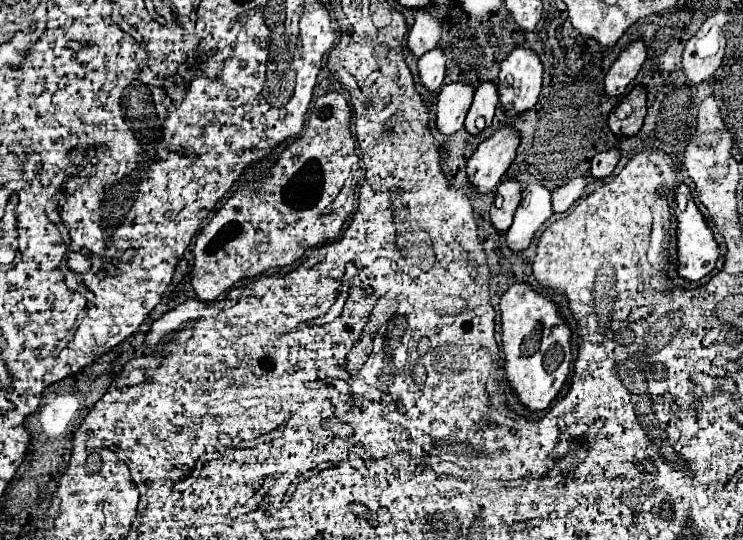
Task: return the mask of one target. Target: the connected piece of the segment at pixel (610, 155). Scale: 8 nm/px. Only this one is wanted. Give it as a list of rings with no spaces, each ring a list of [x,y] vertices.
[[[608,150],[604,154],[596,154],[596,158],[592,158],[592,170],[590,170],[592,176],[596,180],[608,178],[614,172],[618,160],[620,160],[620,152],[618,150]]]

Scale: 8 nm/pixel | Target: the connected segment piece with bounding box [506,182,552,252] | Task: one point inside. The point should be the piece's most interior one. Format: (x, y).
(535, 208)

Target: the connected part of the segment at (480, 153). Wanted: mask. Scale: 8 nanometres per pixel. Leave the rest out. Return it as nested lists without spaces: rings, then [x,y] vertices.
[[[502,126],[476,148],[466,162],[468,182],[472,184],[474,192],[488,194],[496,188],[516,156],[518,142],[518,132],[514,132],[510,126]]]

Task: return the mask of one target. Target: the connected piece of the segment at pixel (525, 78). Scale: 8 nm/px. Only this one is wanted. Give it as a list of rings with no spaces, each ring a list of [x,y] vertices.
[[[514,48],[498,74],[500,106],[506,116],[532,110],[542,88],[542,64],[532,50]]]

